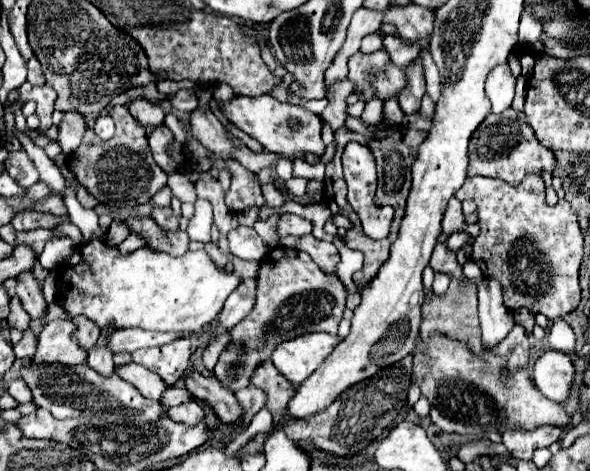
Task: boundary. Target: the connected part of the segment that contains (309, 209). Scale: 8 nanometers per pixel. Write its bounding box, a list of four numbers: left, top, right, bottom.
[284,201,336,241]

